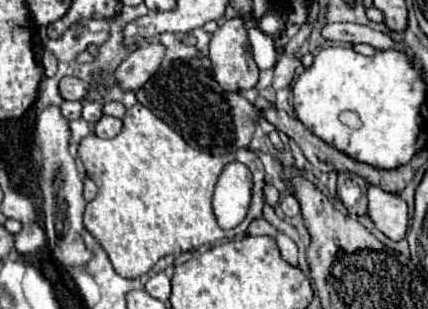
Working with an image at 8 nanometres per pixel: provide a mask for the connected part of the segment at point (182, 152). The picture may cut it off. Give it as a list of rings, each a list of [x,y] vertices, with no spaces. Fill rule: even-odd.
[[[139,102],[127,110],[119,136],[103,140],[89,134],[83,138],[79,158],[99,188],[99,194],[85,206],[83,224],[87,224],[85,228],[101,244],[115,272],[123,278],[147,274],[163,256],[177,256],[221,238],[235,238],[247,230],[251,220],[263,216],[265,170],[255,152],[237,150],[233,154],[211,156],[195,150]],[[233,160],[243,162],[253,172],[255,196],[247,218],[233,230],[221,230],[215,222],[211,196],[219,170]]]

